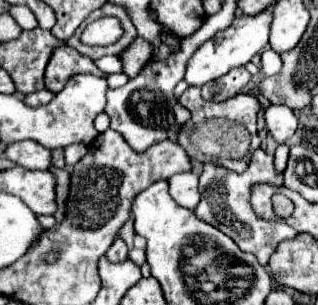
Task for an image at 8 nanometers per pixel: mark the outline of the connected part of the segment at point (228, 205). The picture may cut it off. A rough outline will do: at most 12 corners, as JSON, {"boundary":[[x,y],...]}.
{"boundary":[[252,153],[242,173],[204,163],[196,215],[266,267],[298,233],[260,219],[248,189],[282,185],[272,155]]}

